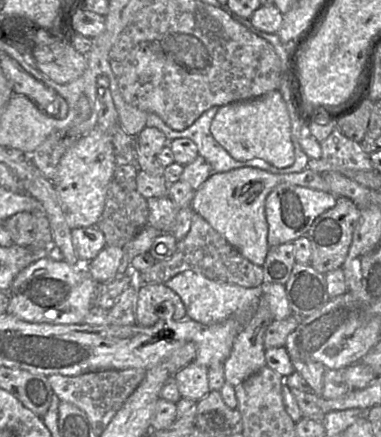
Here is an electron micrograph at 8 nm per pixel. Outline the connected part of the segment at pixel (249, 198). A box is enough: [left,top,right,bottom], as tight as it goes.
[190,167,330,266]

